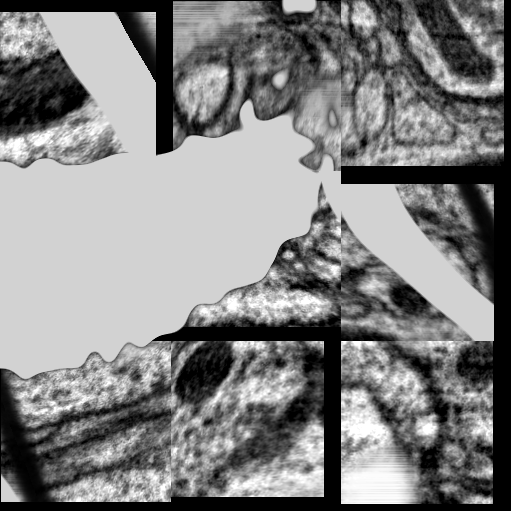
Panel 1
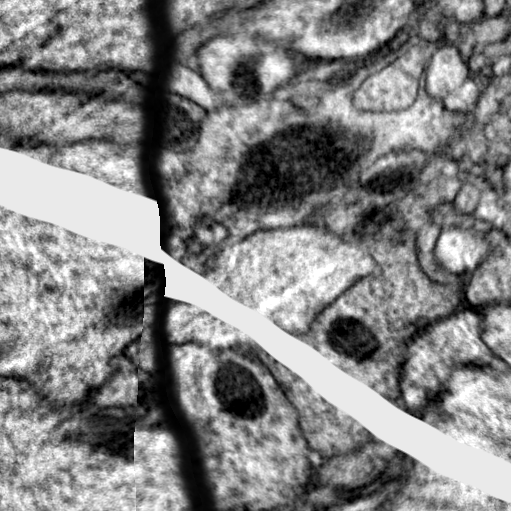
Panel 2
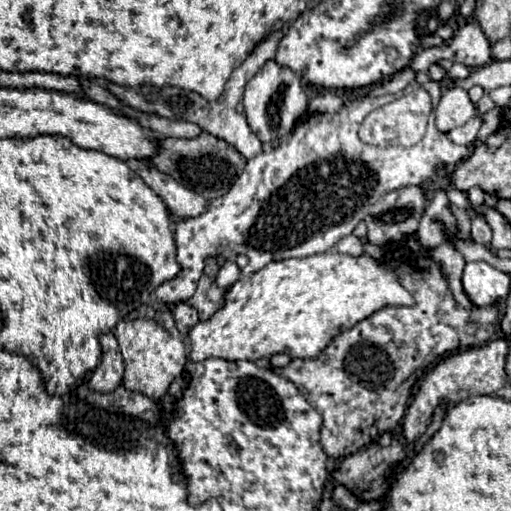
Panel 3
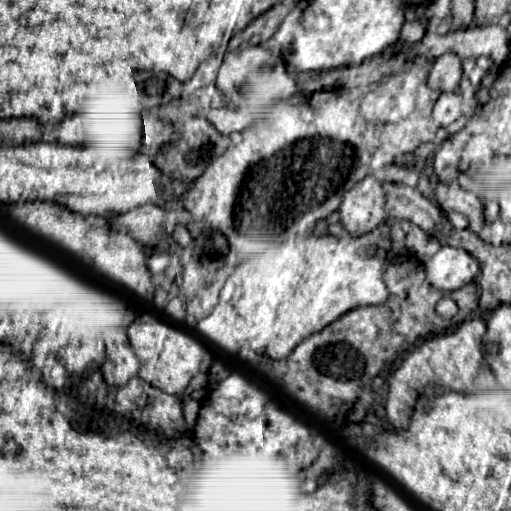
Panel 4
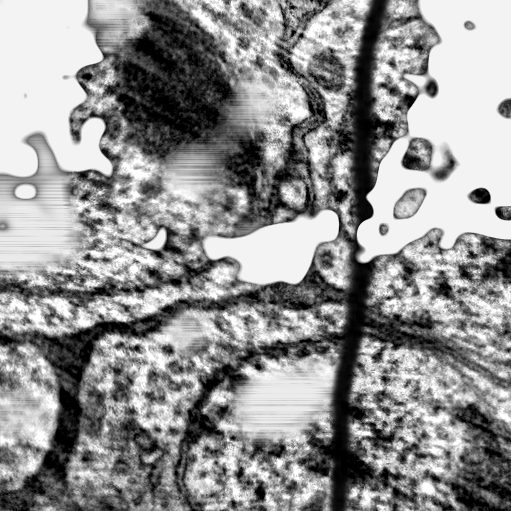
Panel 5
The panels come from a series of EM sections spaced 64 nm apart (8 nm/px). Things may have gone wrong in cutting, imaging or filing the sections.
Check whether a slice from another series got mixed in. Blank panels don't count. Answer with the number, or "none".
5

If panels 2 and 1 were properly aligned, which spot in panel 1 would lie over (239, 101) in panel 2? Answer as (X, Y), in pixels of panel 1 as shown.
(424, 312)

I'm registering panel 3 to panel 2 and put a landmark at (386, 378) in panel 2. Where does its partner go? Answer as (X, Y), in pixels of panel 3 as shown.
(393, 411)

